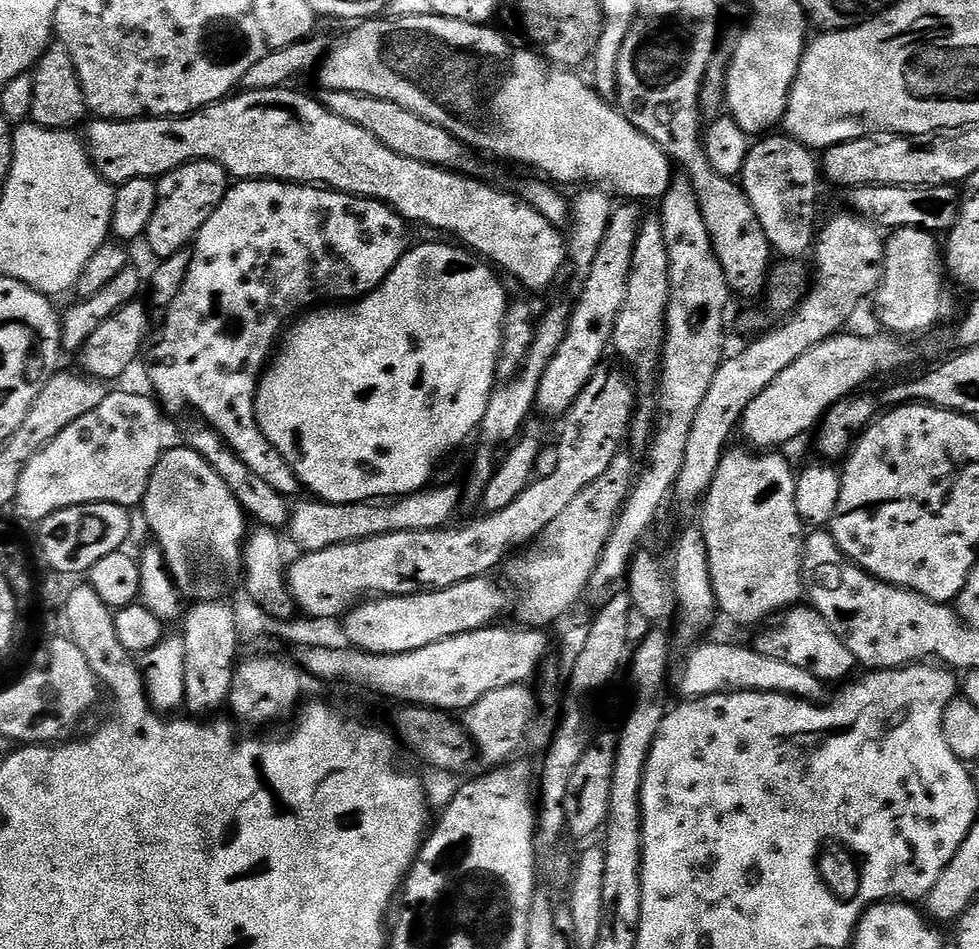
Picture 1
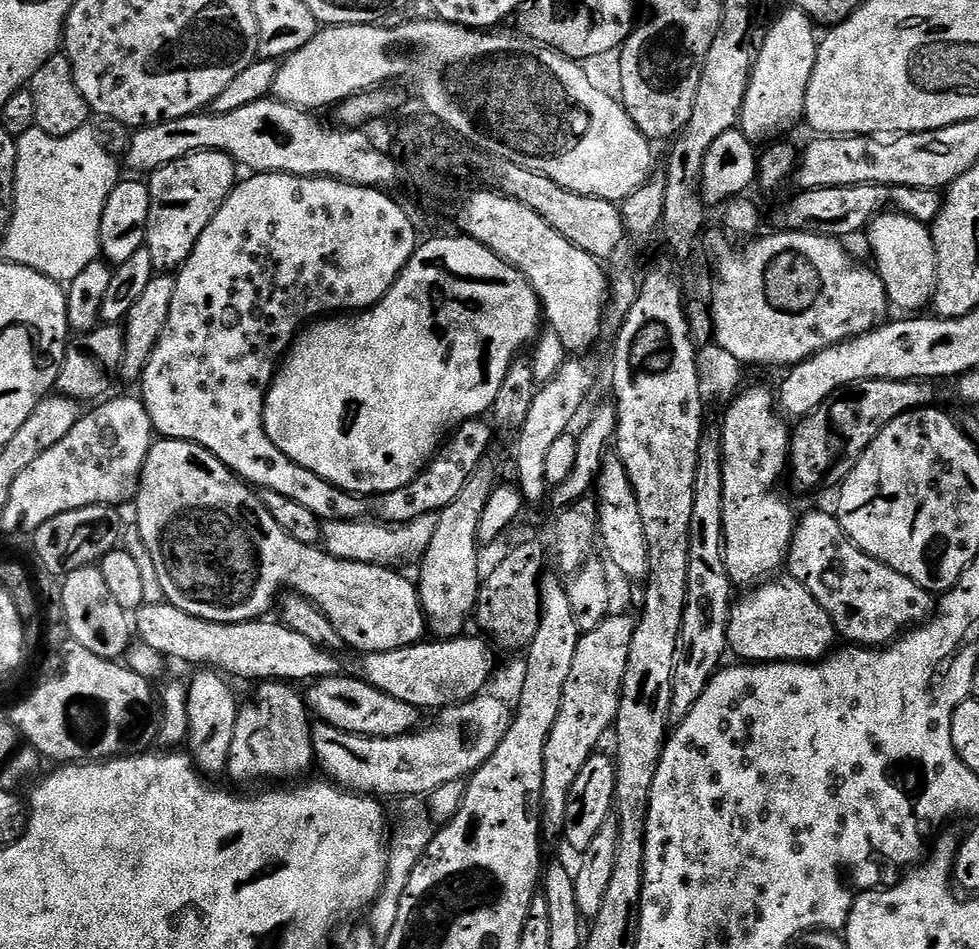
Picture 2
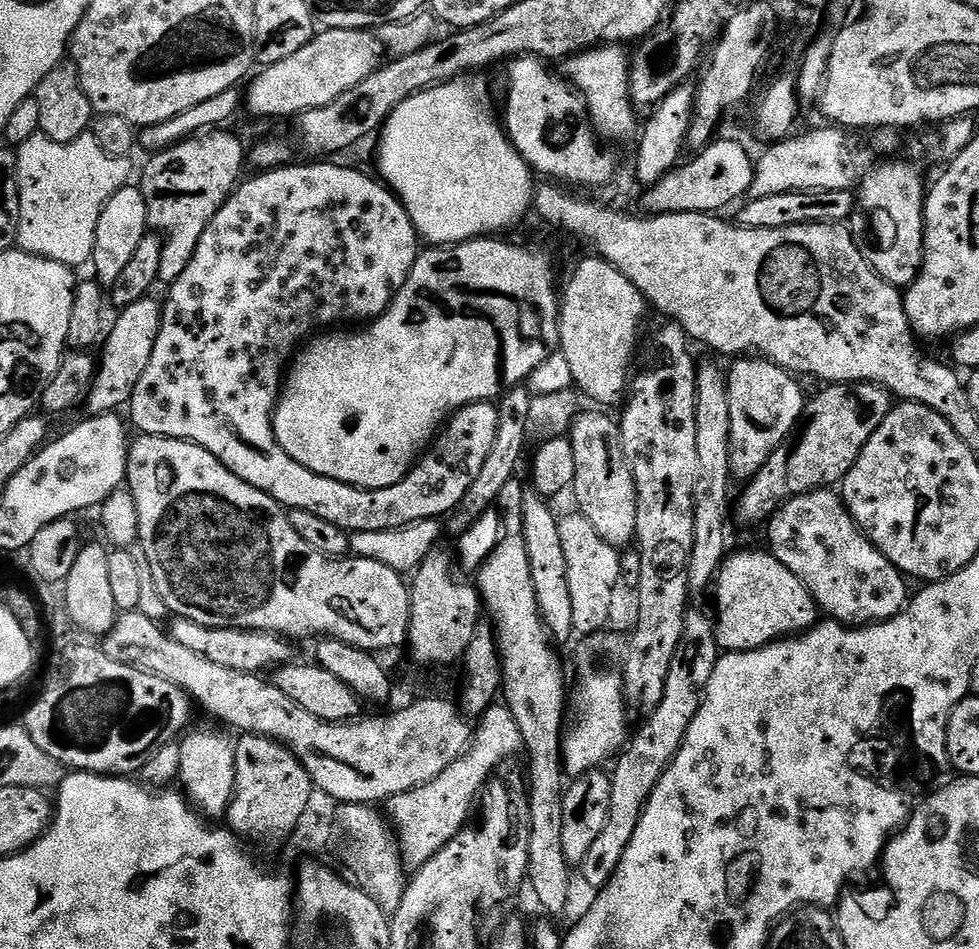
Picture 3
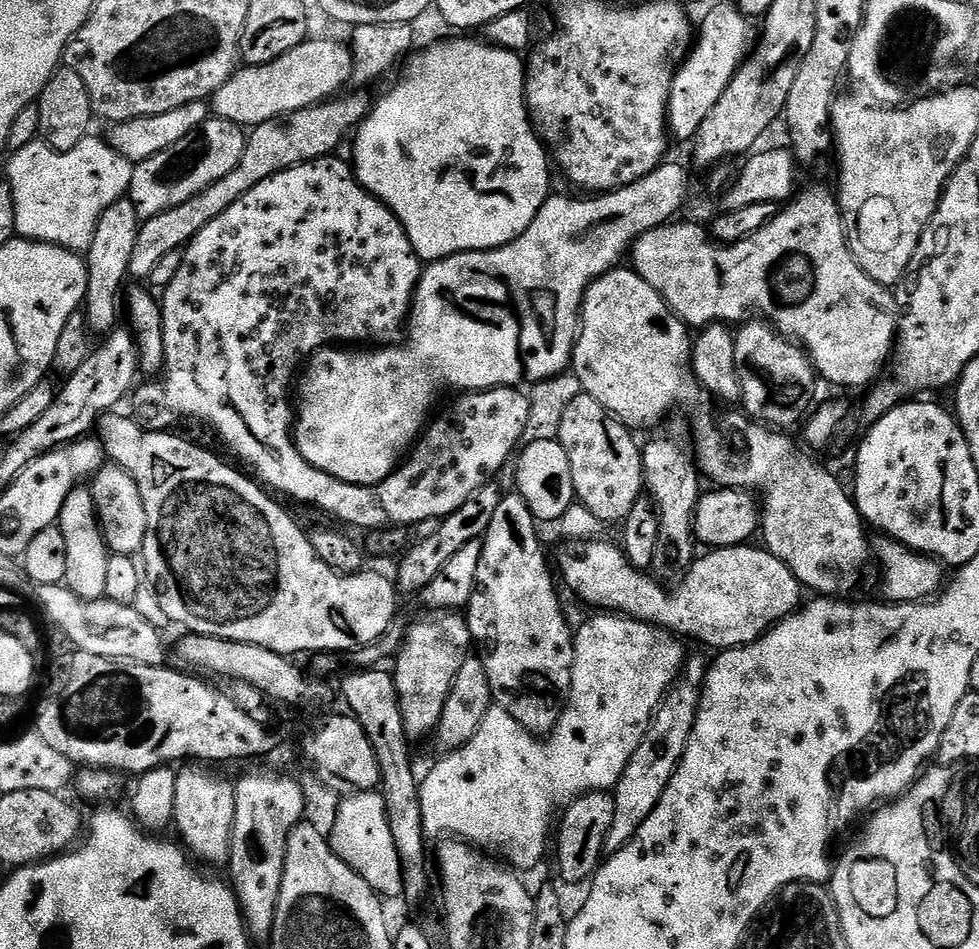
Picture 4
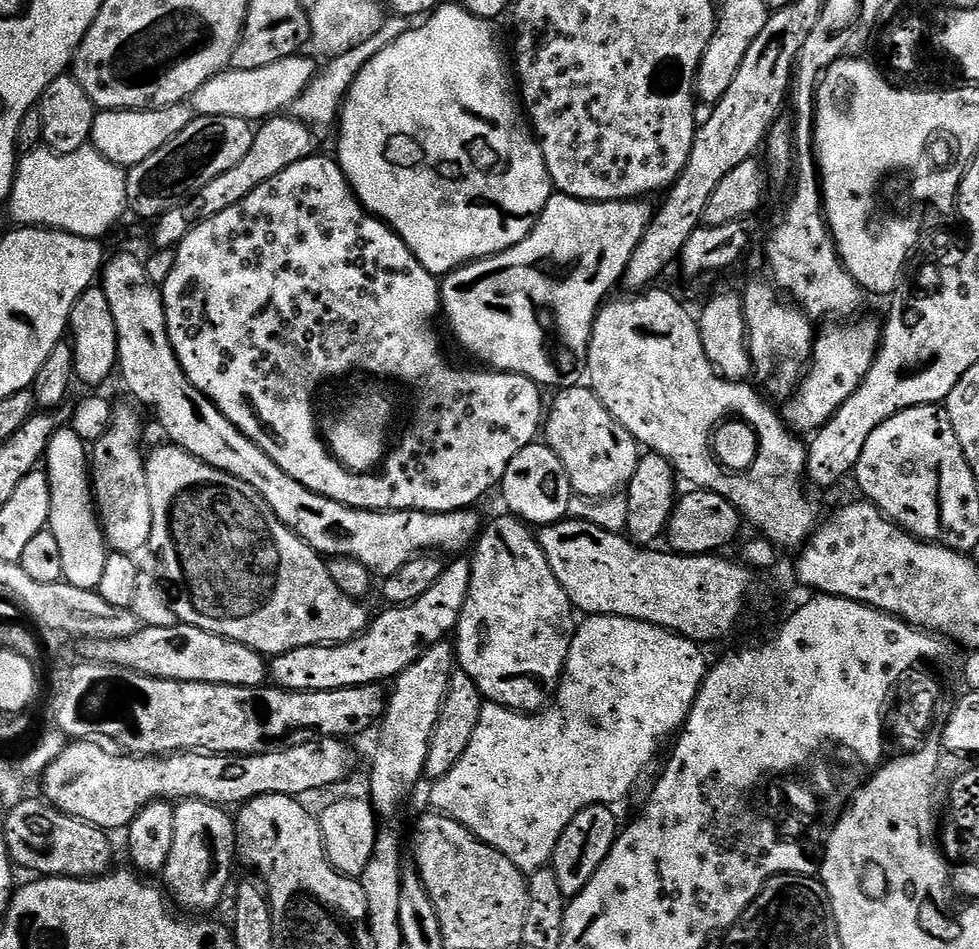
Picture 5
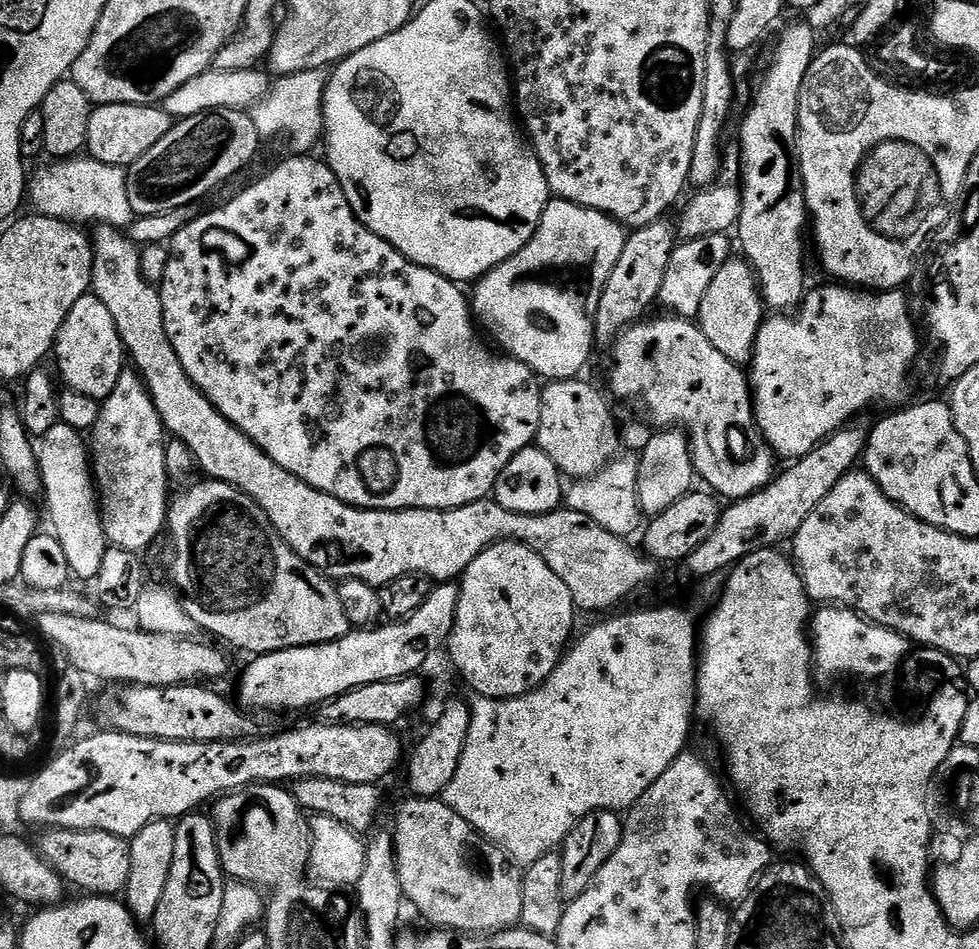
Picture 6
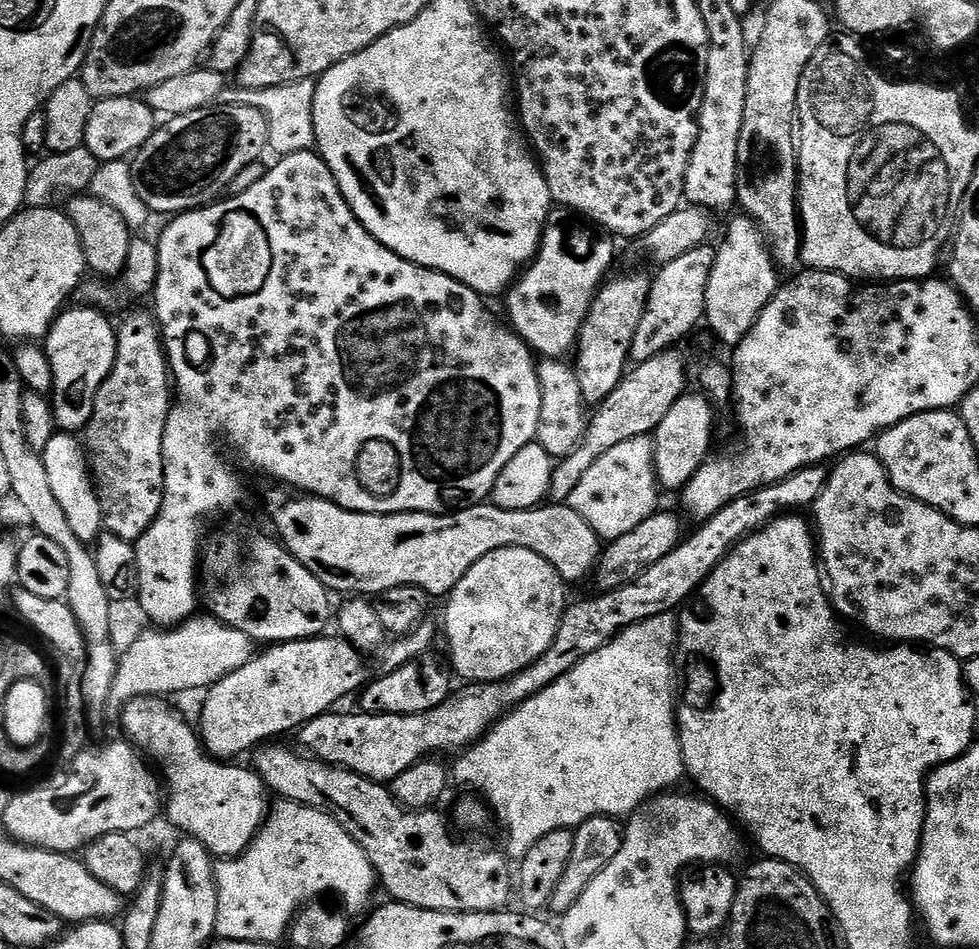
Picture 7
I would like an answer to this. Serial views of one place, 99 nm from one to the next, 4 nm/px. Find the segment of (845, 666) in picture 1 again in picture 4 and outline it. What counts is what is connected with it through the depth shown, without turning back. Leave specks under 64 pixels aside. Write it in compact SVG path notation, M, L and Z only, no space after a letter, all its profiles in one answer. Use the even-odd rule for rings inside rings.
M604 538L564 540L561 548L556 552L556 562L554 558L562 584L564 579L565 586L574 595L581 596L586 603L593 604L596 607L593 609L611 610L633 620L640 620L643 624L655 624L665 632L671 632L680 638L689 636L690 639L697 640L708 648L727 650L753 644L754 641L761 640L774 625L791 616L802 604L800 579L786 566L786 562L779 560L764 546L752 548L753 546L748 544L740 544L737 548L714 548L705 551L703 555L692 561L691 568L684 573L679 583L665 587L647 571L635 568L616 544L615 546L607 544L606 541L607 539Z

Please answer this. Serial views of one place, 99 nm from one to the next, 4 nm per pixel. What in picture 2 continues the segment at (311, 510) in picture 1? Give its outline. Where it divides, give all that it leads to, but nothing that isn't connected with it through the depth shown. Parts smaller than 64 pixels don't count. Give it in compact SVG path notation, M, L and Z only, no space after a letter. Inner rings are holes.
M438 515L414 518L405 524L385 524L375 518L363 520L329 520L322 528L322 547L334 558L359 564L396 566L399 560L423 556L434 529L438 527Z

